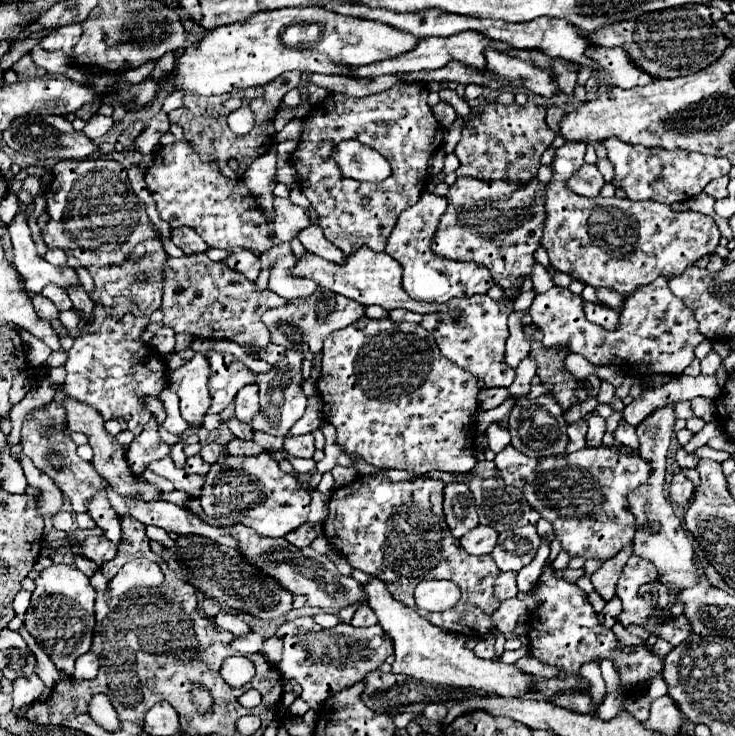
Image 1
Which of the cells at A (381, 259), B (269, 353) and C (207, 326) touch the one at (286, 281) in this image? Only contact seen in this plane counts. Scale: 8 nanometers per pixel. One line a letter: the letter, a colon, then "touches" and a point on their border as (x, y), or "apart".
A: touches (302, 276)
B: apart
C: touches (277, 294)

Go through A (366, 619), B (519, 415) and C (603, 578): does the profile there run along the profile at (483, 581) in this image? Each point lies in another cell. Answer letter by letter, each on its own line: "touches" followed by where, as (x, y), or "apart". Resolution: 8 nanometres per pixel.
A: apart
B: apart
C: apart

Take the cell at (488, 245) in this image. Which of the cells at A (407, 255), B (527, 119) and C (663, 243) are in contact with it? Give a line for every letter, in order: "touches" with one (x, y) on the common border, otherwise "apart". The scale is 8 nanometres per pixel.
A: touches (455, 259)
B: touches (496, 179)
C: touches (545, 214)

